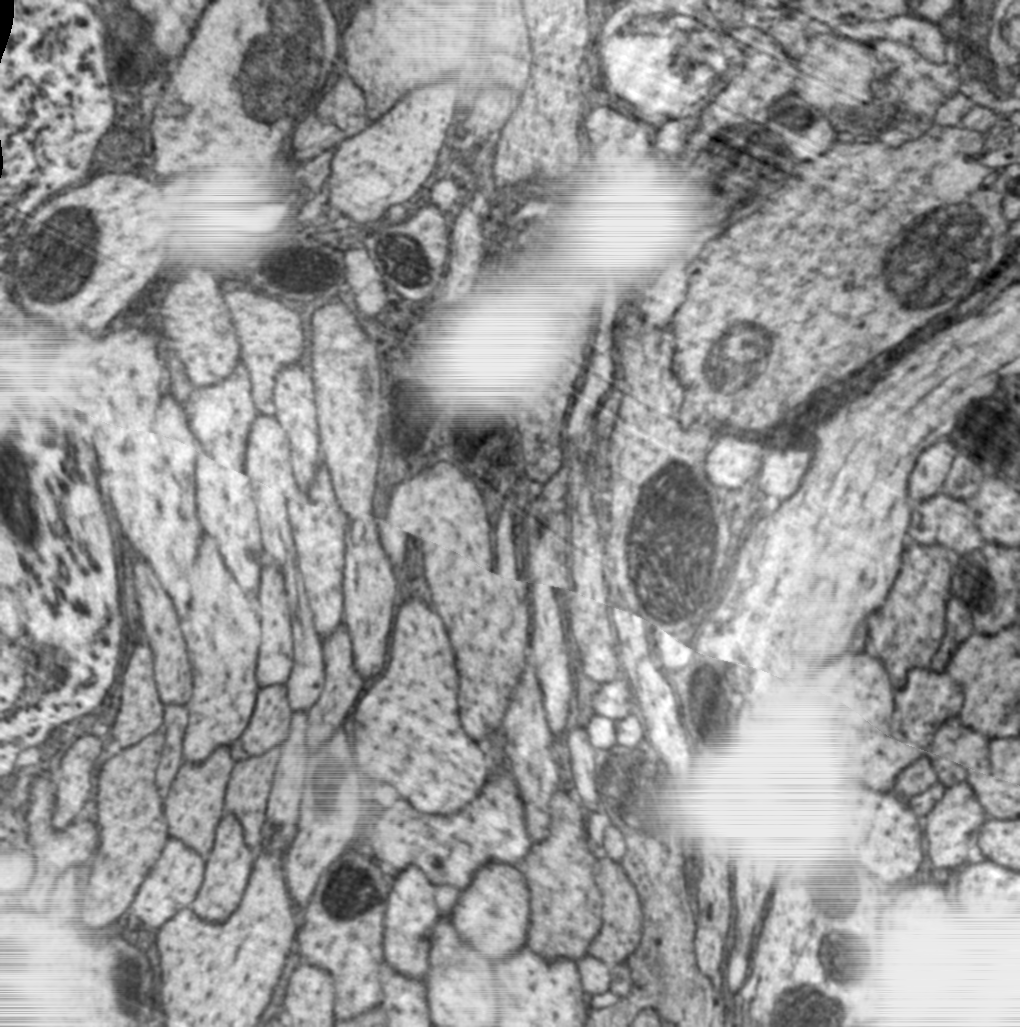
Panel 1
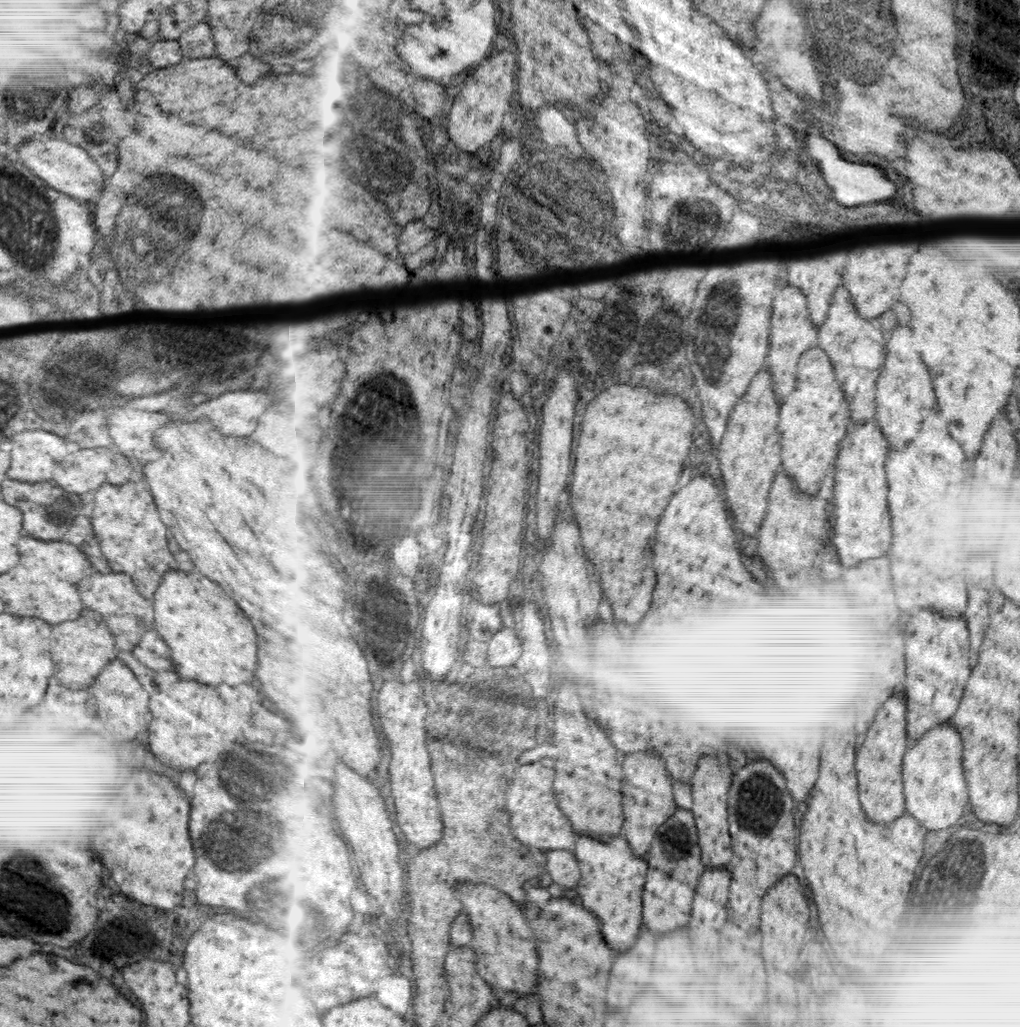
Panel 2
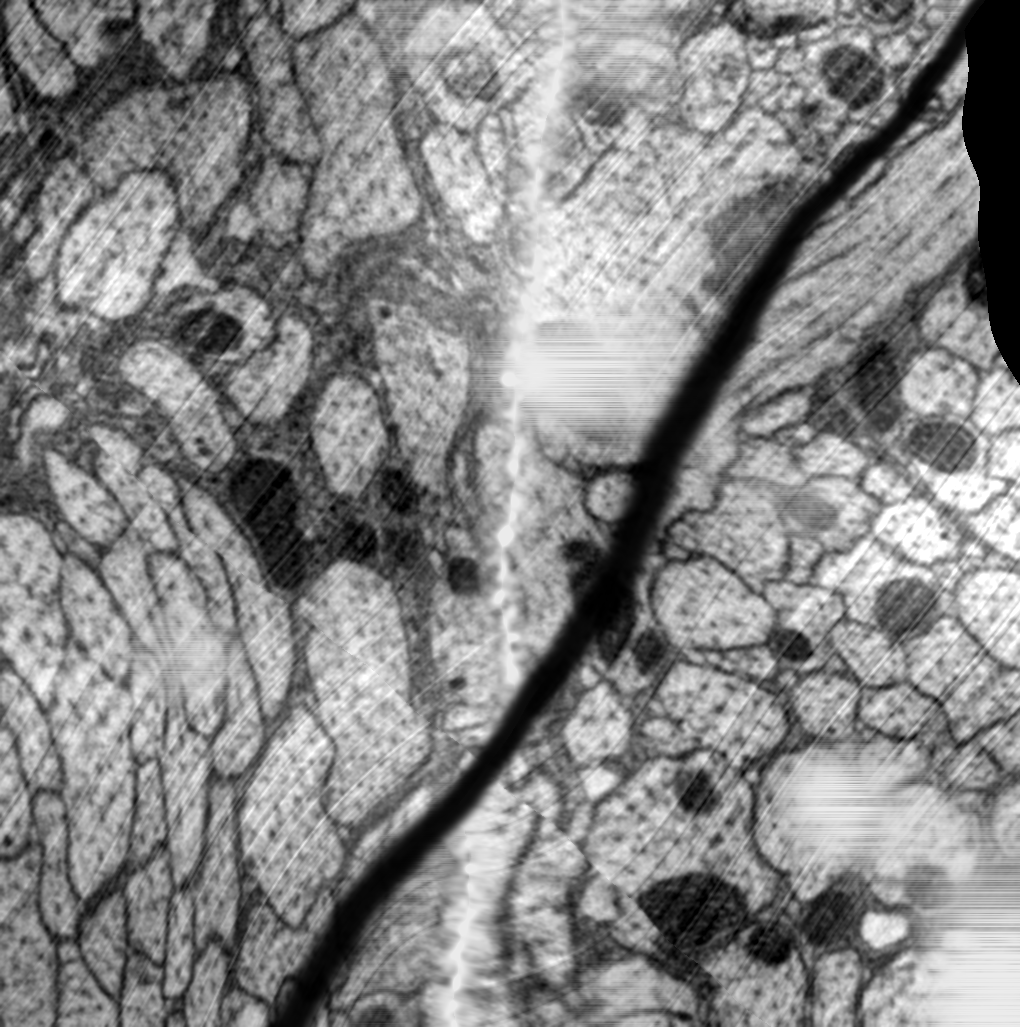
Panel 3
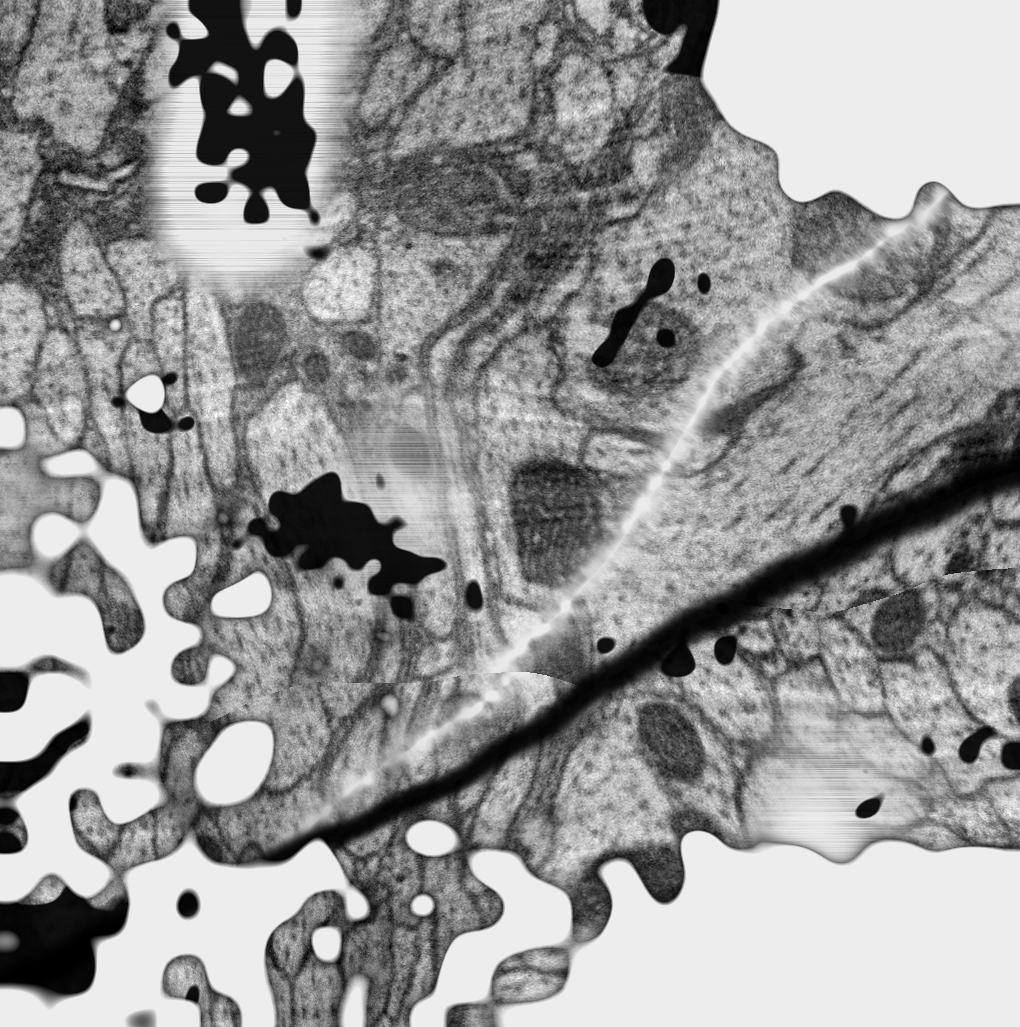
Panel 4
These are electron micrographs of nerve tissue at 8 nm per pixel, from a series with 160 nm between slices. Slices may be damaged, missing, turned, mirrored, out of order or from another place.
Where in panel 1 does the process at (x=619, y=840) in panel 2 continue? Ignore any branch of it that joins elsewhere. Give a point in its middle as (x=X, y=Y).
(x=545, y=998)

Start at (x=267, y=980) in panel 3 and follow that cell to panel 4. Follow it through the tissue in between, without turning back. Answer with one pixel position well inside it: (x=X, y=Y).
(x=279, y=826)

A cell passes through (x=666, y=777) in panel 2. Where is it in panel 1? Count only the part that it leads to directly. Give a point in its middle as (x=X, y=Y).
(x=493, y=918)

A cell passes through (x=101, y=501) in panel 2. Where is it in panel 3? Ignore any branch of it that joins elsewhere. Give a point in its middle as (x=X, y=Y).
(x=745, y=541)

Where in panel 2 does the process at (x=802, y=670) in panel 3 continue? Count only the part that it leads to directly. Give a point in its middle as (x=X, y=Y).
(x=125, y=612)

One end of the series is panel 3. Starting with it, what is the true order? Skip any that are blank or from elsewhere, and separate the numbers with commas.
3, 4, 1, 2

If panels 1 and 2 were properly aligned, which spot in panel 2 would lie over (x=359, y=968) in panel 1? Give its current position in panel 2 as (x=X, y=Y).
(x=744, y=905)

